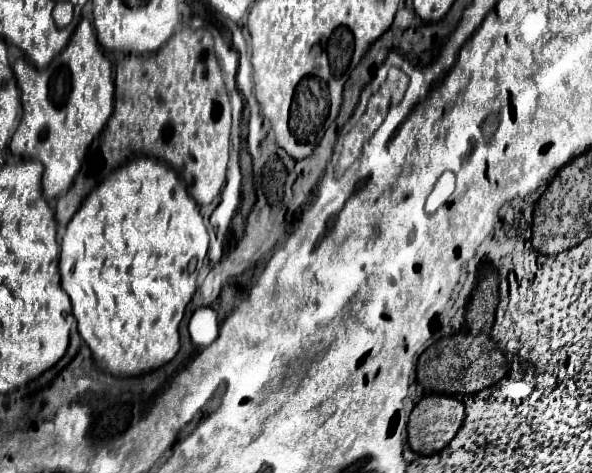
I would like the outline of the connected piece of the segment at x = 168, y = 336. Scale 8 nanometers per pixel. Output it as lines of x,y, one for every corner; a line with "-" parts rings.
137,158
99,182
67,224
59,274
61,286
73,304
77,330
101,370
113,376
141,376
175,358
179,352
179,324
195,294
195,280
208,248
209,234
199,206
169,166
153,158

